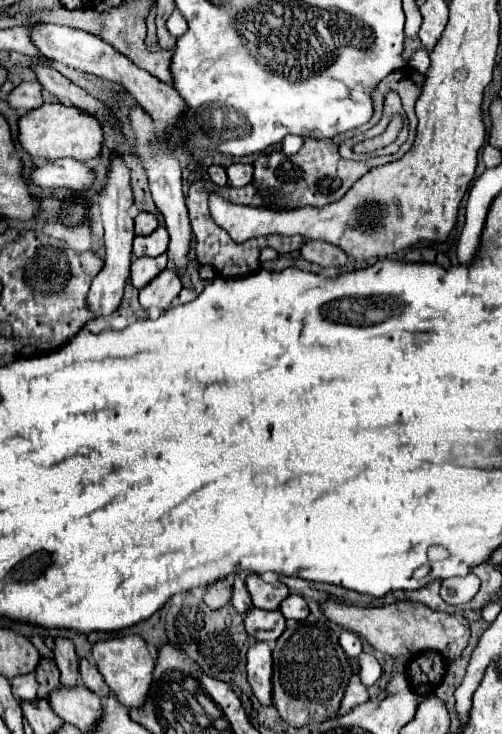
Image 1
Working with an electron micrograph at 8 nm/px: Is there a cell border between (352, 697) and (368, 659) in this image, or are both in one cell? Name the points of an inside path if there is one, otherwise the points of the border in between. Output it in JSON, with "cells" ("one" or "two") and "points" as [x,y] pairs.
{"cells":"two","points":[[357,659],[357,664],[359,665],[358,675],[361,679],[361,684],[368,688]]}

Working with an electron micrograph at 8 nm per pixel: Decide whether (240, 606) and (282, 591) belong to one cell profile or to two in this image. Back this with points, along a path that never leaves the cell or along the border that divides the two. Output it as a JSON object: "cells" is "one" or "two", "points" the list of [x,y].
{"cells":"two","points":[[244,579],[249,594],[252,598],[253,607]]}

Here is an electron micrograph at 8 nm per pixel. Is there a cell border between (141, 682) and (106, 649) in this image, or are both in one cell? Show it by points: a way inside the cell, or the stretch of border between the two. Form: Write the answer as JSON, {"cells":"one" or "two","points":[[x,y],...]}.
{"cells":"one","points":[[146,678],[119,662]]}

